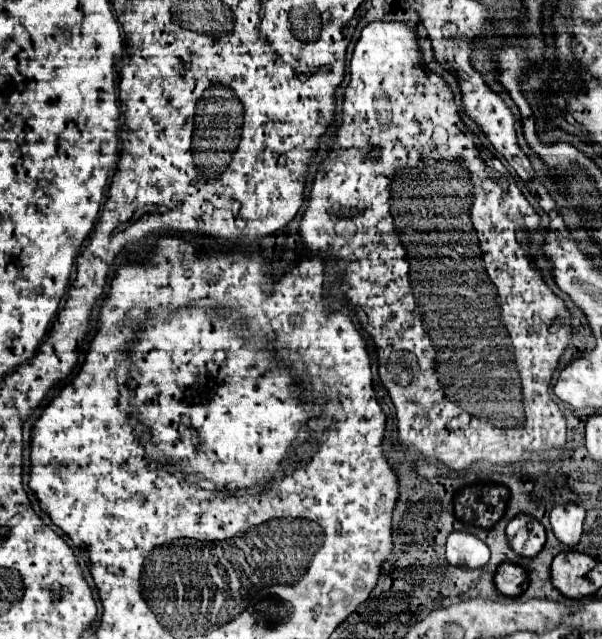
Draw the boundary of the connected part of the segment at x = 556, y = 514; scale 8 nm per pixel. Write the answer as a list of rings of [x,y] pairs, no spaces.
[[[568,503],[562,507],[554,507],[550,513],[550,523],[556,539],[568,547],[580,543],[582,537],[582,523],[584,523],[584,507]]]

